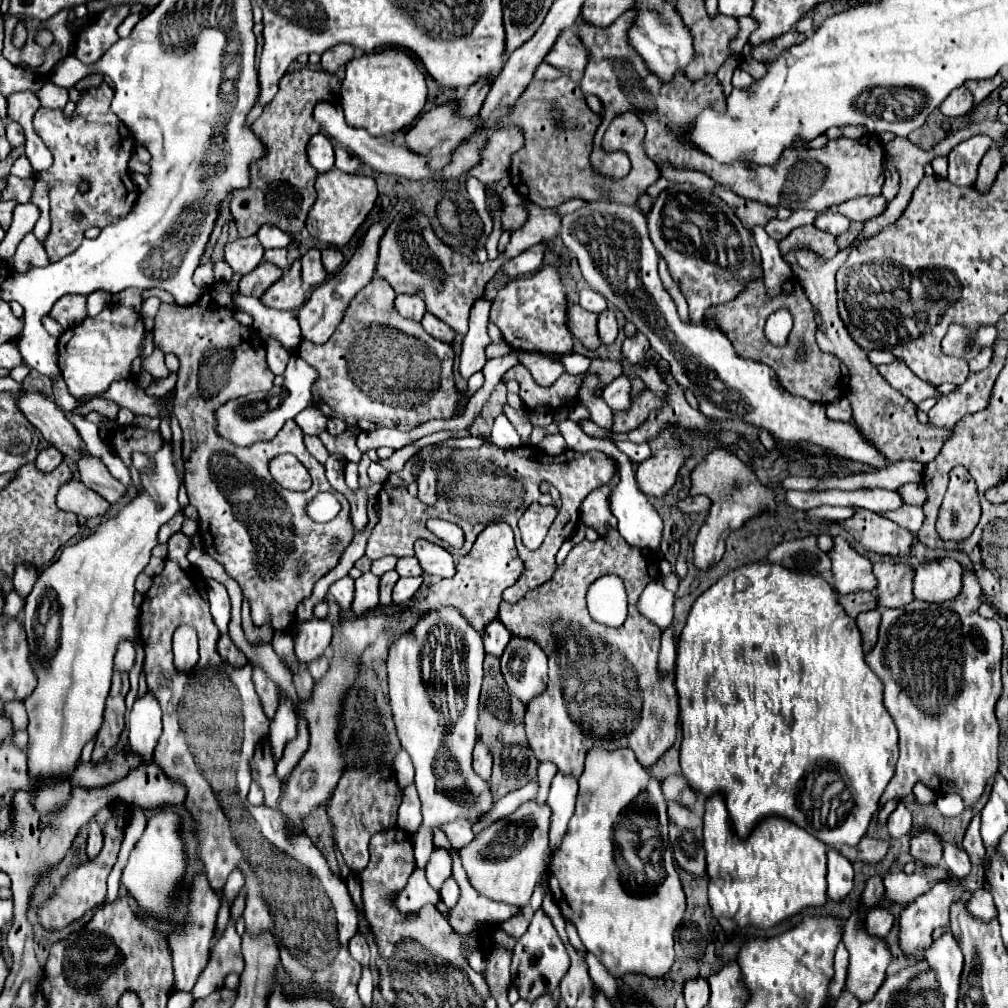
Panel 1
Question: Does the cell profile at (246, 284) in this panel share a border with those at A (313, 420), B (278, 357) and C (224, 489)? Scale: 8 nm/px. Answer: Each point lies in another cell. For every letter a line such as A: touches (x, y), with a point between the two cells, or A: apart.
A: apart
B: apart
C: touches (237, 285)

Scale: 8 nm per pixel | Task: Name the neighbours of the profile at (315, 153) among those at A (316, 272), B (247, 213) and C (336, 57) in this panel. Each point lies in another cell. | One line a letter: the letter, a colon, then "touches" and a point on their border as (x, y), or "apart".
A: apart
B: touches (307, 153)
C: apart

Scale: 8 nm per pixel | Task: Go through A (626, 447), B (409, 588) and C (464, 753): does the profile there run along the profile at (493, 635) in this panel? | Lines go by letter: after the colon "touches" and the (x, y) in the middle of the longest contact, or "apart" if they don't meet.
A: apart
B: apart
C: touches (483, 644)

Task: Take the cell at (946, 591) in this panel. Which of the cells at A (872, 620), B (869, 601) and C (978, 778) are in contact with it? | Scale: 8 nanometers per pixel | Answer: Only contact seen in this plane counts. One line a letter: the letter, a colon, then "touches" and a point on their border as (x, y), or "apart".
A: apart
B: apart
C: touches (945, 600)

